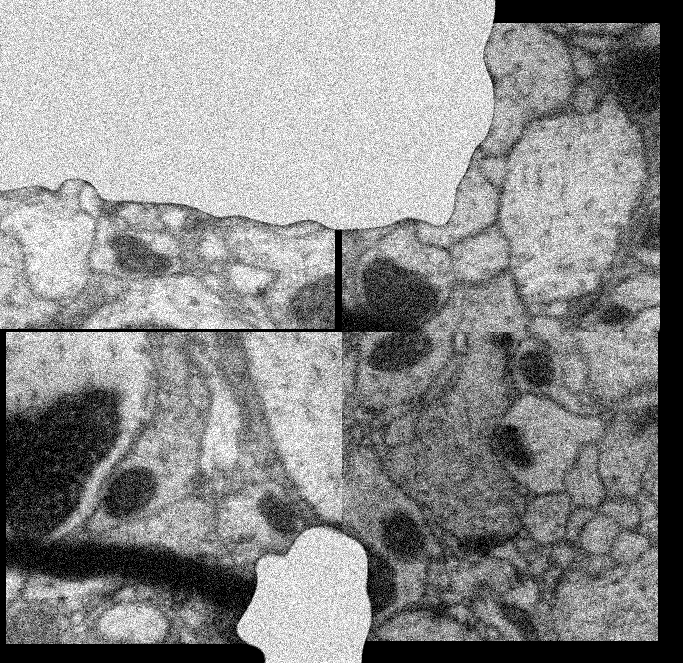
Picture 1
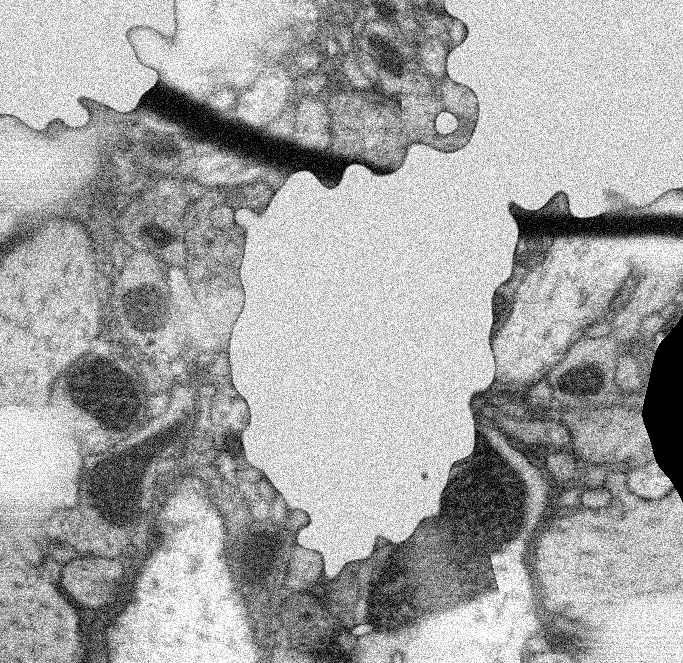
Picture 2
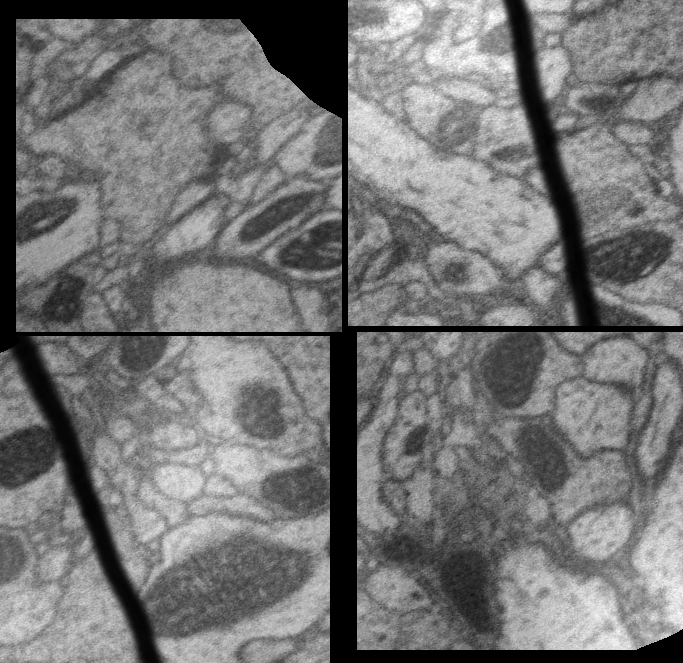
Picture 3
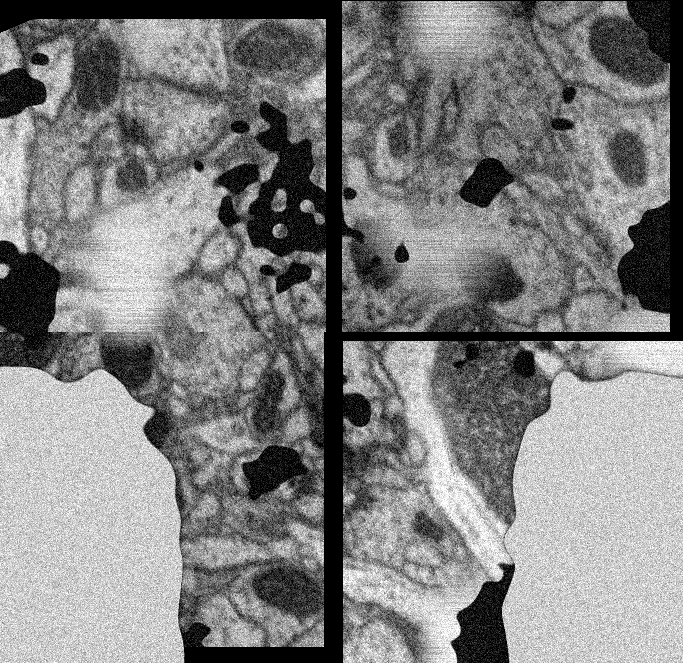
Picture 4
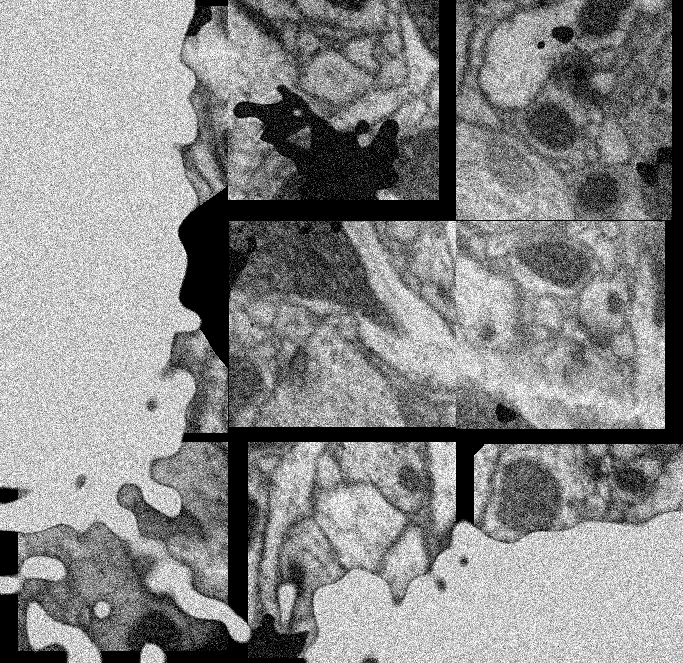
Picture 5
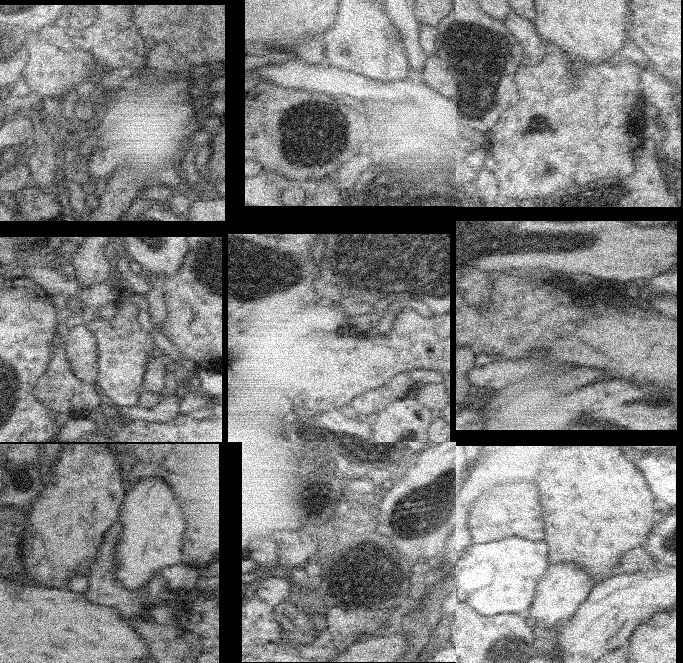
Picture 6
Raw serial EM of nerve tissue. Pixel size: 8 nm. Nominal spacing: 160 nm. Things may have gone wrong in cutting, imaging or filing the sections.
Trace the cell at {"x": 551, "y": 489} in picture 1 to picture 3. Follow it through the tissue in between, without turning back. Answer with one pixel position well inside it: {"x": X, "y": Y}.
{"x": 320, "y": 563}

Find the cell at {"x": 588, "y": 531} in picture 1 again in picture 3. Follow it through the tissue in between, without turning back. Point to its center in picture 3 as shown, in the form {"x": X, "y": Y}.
{"x": 185, "y": 483}

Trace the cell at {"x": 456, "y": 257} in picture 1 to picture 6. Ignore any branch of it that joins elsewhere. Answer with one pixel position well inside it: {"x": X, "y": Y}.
{"x": 560, "y": 589}

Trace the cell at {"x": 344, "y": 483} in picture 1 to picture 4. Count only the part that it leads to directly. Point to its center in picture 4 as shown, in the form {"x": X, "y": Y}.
{"x": 501, "y": 75}

